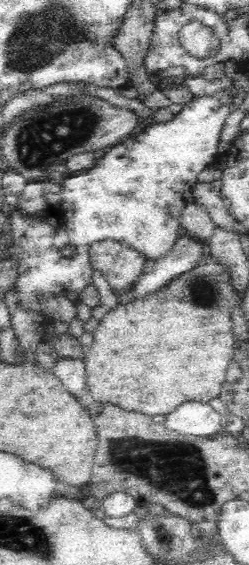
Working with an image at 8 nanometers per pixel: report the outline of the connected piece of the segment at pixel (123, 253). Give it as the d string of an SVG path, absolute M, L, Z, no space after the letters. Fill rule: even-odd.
M119 240L97 241L87 249L92 267L103 273L115 295L136 280L146 260L141 251Z

